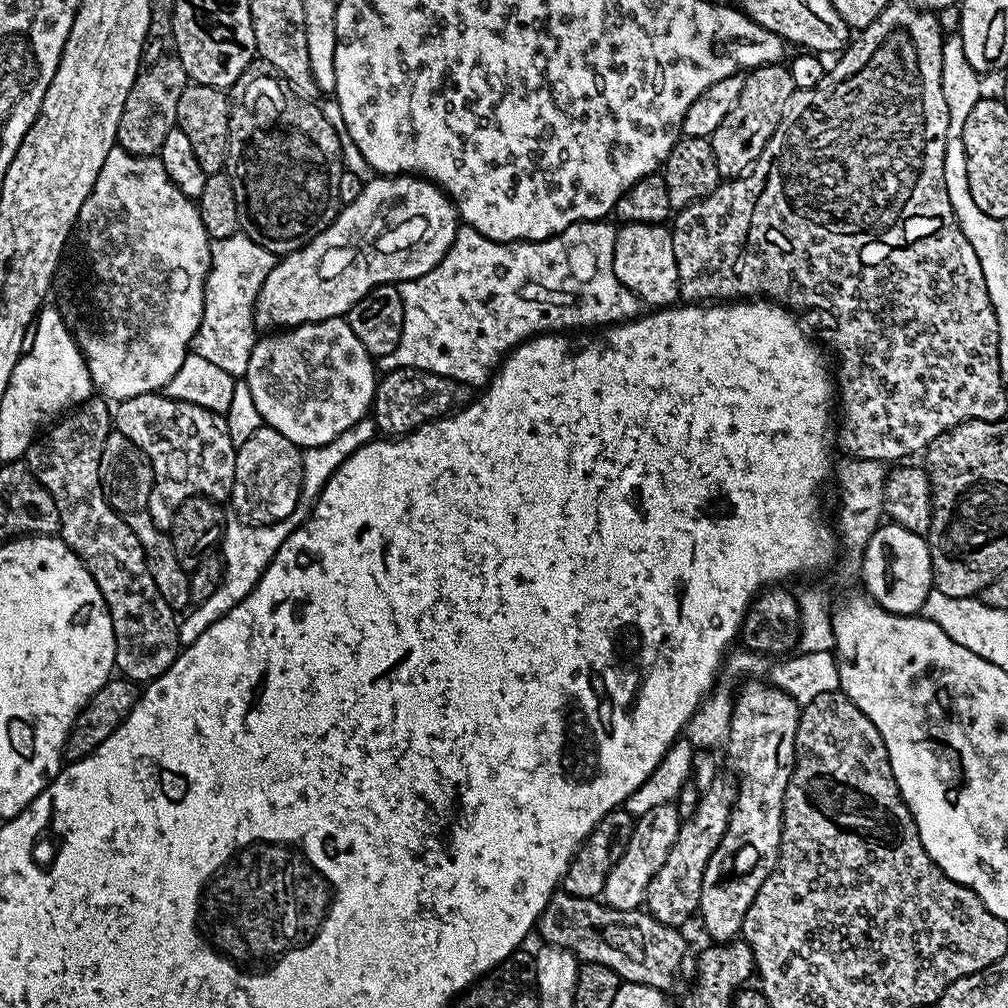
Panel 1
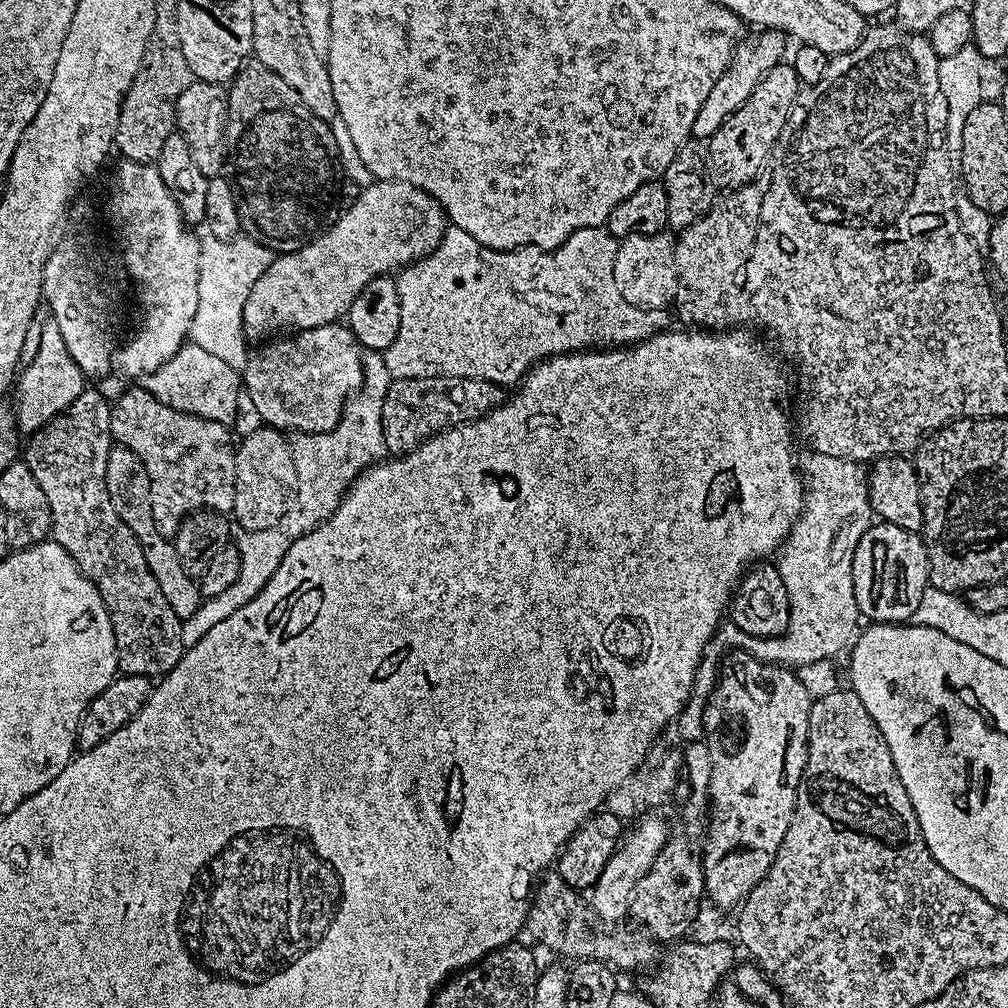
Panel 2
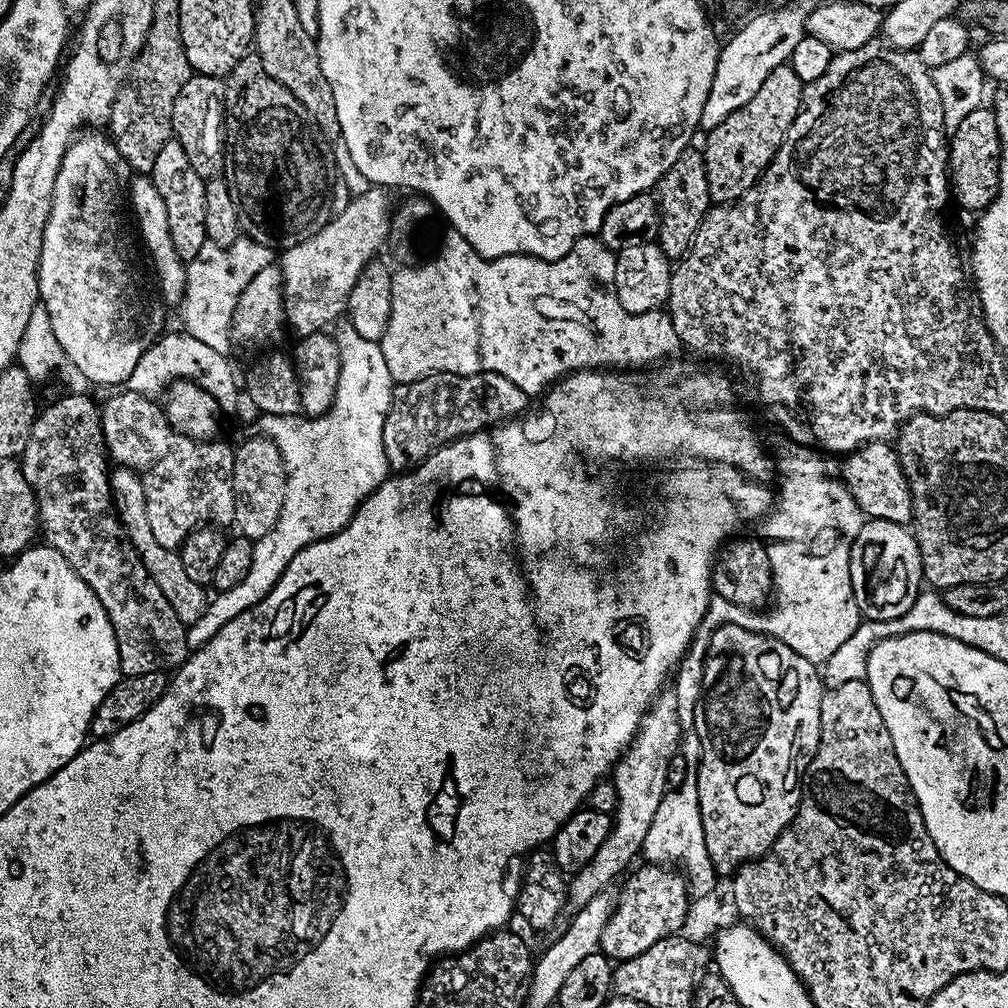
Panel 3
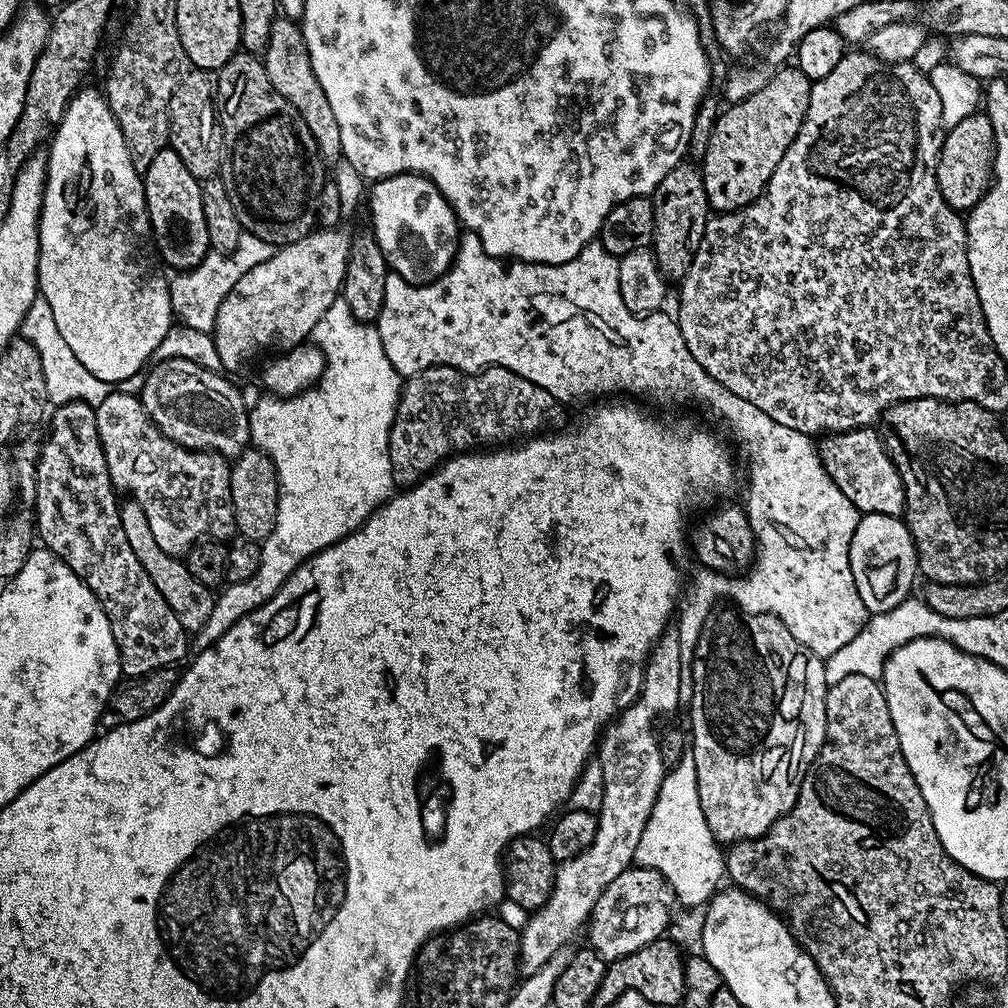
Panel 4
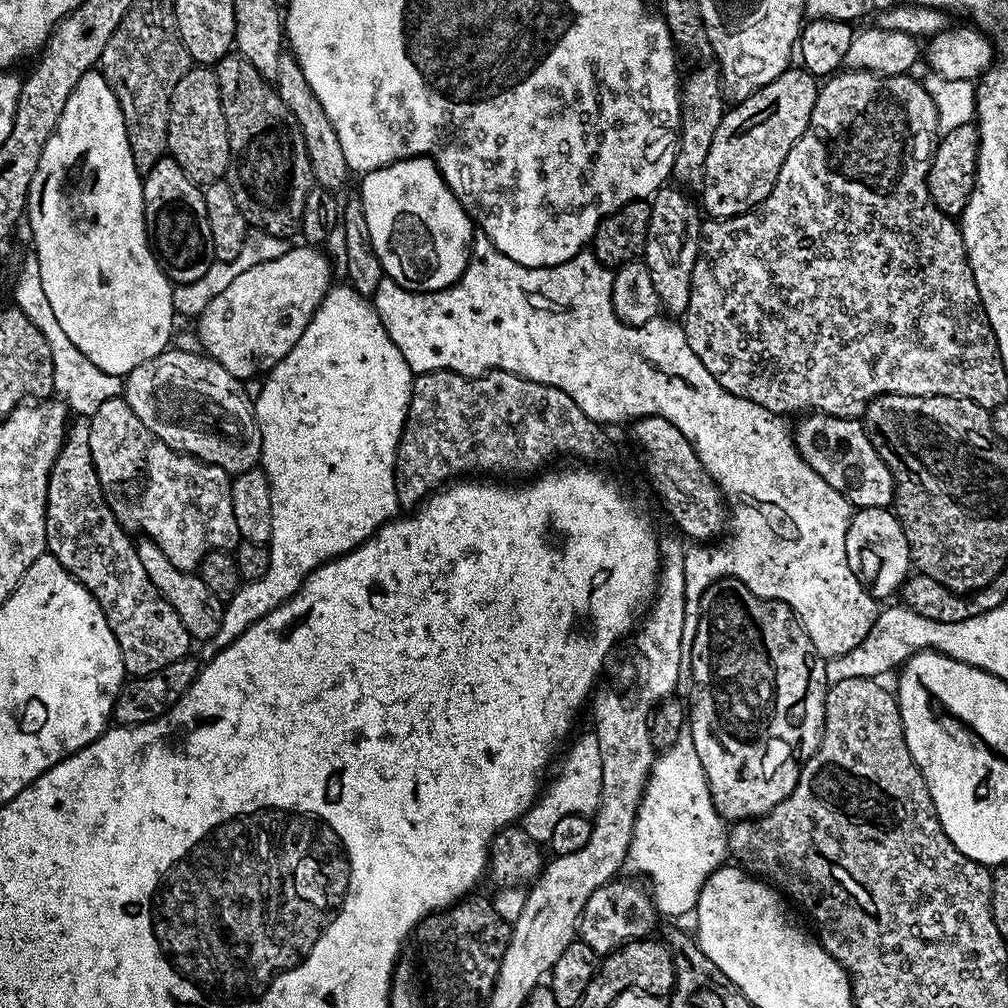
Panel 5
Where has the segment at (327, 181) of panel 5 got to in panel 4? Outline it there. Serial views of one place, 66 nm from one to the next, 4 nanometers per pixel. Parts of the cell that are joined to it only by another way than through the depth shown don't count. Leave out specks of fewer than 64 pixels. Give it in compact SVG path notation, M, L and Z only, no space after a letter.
M277 18L270 30L270 42L262 53L264 69L270 78L270 86L302 114L302 122L314 138L318 154L323 158L325 165L335 166L340 163L344 151L342 150L342 134L338 134L338 118L334 118L334 110L318 78L314 78L314 66L310 66L310 54L306 50L306 38L302 34L299 23L287 18Z

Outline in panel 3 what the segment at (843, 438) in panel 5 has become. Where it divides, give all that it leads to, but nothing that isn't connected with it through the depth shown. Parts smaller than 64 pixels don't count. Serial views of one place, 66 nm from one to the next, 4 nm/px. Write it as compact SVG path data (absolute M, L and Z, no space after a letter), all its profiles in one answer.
M875 440L872 444L863 444L854 452L843 457L844 472L842 479L850 494L858 502L865 517L874 520L885 520L895 524L911 525L912 495L896 456L896 449L891 443Z

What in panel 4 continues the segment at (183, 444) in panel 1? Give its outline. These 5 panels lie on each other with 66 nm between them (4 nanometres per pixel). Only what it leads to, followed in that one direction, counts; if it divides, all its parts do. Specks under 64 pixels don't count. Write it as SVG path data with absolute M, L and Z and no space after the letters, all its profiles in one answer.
M113 390L95 410L98 438L106 454L112 487L128 492L124 494L130 494L142 506L150 531L166 554L184 558L205 538L228 542L237 535L230 498L232 469L225 457L183 448L166 438L146 414L139 395Z

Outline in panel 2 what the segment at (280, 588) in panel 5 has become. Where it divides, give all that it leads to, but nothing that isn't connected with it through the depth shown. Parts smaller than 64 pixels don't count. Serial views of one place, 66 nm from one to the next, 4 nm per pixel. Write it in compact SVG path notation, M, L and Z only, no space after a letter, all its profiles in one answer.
M365 351L364 382L360 391L355 393L344 406L339 422L329 432L301 432L291 437L290 443L294 454L294 470L296 471L296 491L286 514L270 530L257 532L241 531L240 540L235 541L240 551L242 566L238 570L238 578L223 593L214 598L204 600L194 614L182 623L182 642L191 646L211 630L230 618L234 610L242 610L250 598L254 598L270 582L274 570L286 558L286 550L292 543L306 533L314 531L319 524L324 524L336 512L344 495L358 477L367 468L371 468L385 455L384 435L382 434L382 402L388 393L390 377L384 365L383 355L379 352Z

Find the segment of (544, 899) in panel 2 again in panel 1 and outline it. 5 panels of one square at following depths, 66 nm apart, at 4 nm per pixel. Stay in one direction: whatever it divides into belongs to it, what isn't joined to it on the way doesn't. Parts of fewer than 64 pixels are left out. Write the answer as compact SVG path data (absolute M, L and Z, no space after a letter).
M558 890L550 898L538 921L538 933L544 939L545 945L554 948L564 948L571 952L577 961L586 964L601 964L614 974L620 976L621 981L630 984L645 984L651 988L669 990L676 984L680 971L684 968L684 955L688 952L688 944L684 941L683 931L680 928L668 928L658 922L646 910L614 910L599 899L587 900L566 894Z

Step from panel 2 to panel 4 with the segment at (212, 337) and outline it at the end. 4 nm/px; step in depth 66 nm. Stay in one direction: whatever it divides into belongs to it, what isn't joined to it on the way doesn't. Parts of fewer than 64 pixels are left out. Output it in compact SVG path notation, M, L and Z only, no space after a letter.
M241 231L238 246L234 246L229 256L220 256L214 251L209 251L208 256L202 258L202 262L198 262L198 266L194 266L188 272L176 272L174 278L168 280L168 293L172 311L178 317L179 323L193 327L194 330L211 333L218 314L218 306L226 298L226 294L234 290L234 282L238 282L242 274L250 274L254 266L262 266L262 262L271 258L276 249L277 245L265 242L255 234Z

